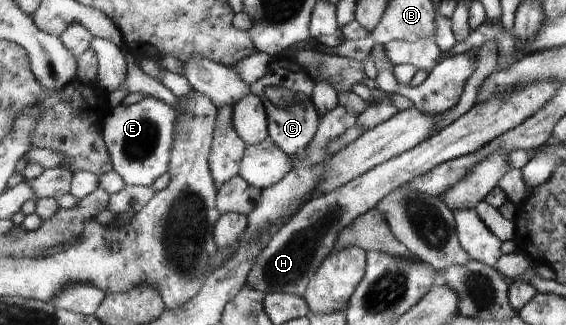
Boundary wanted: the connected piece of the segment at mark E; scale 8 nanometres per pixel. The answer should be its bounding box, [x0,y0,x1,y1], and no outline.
[102,96,178,186]

